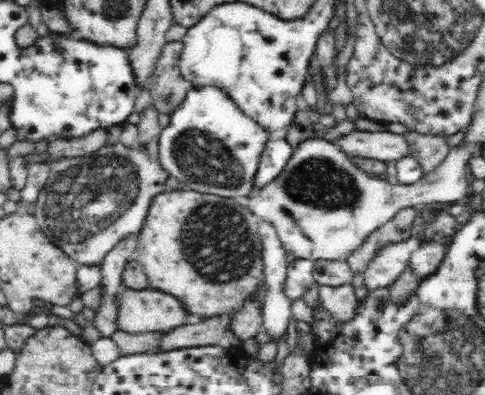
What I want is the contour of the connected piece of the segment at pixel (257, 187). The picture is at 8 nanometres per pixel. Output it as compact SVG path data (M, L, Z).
M270 138L266 142L253 178L252 194L250 196L260 192L264 186L278 178L292 153L293 148L286 140L272 140Z

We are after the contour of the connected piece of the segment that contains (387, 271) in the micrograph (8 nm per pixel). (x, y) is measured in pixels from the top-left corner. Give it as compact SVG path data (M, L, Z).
M406 240L386 245L364 270L364 283L369 291L388 289L409 266L409 256L416 247Z

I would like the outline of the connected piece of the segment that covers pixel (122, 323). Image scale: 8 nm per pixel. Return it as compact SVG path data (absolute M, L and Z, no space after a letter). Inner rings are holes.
M125 288L120 294L119 330L126 330L133 332L133 334L154 331L167 333L183 325L196 324L200 320L201 318L194 313L190 313L186 305L180 302L176 296L166 294L166 292L158 289L134 290Z

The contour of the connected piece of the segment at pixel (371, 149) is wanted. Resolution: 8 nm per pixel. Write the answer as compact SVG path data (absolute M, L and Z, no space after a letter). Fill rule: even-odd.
M383 130L380 132L352 131L334 141L352 158L375 158L384 162L398 161L410 155L409 140L405 133L396 134Z

